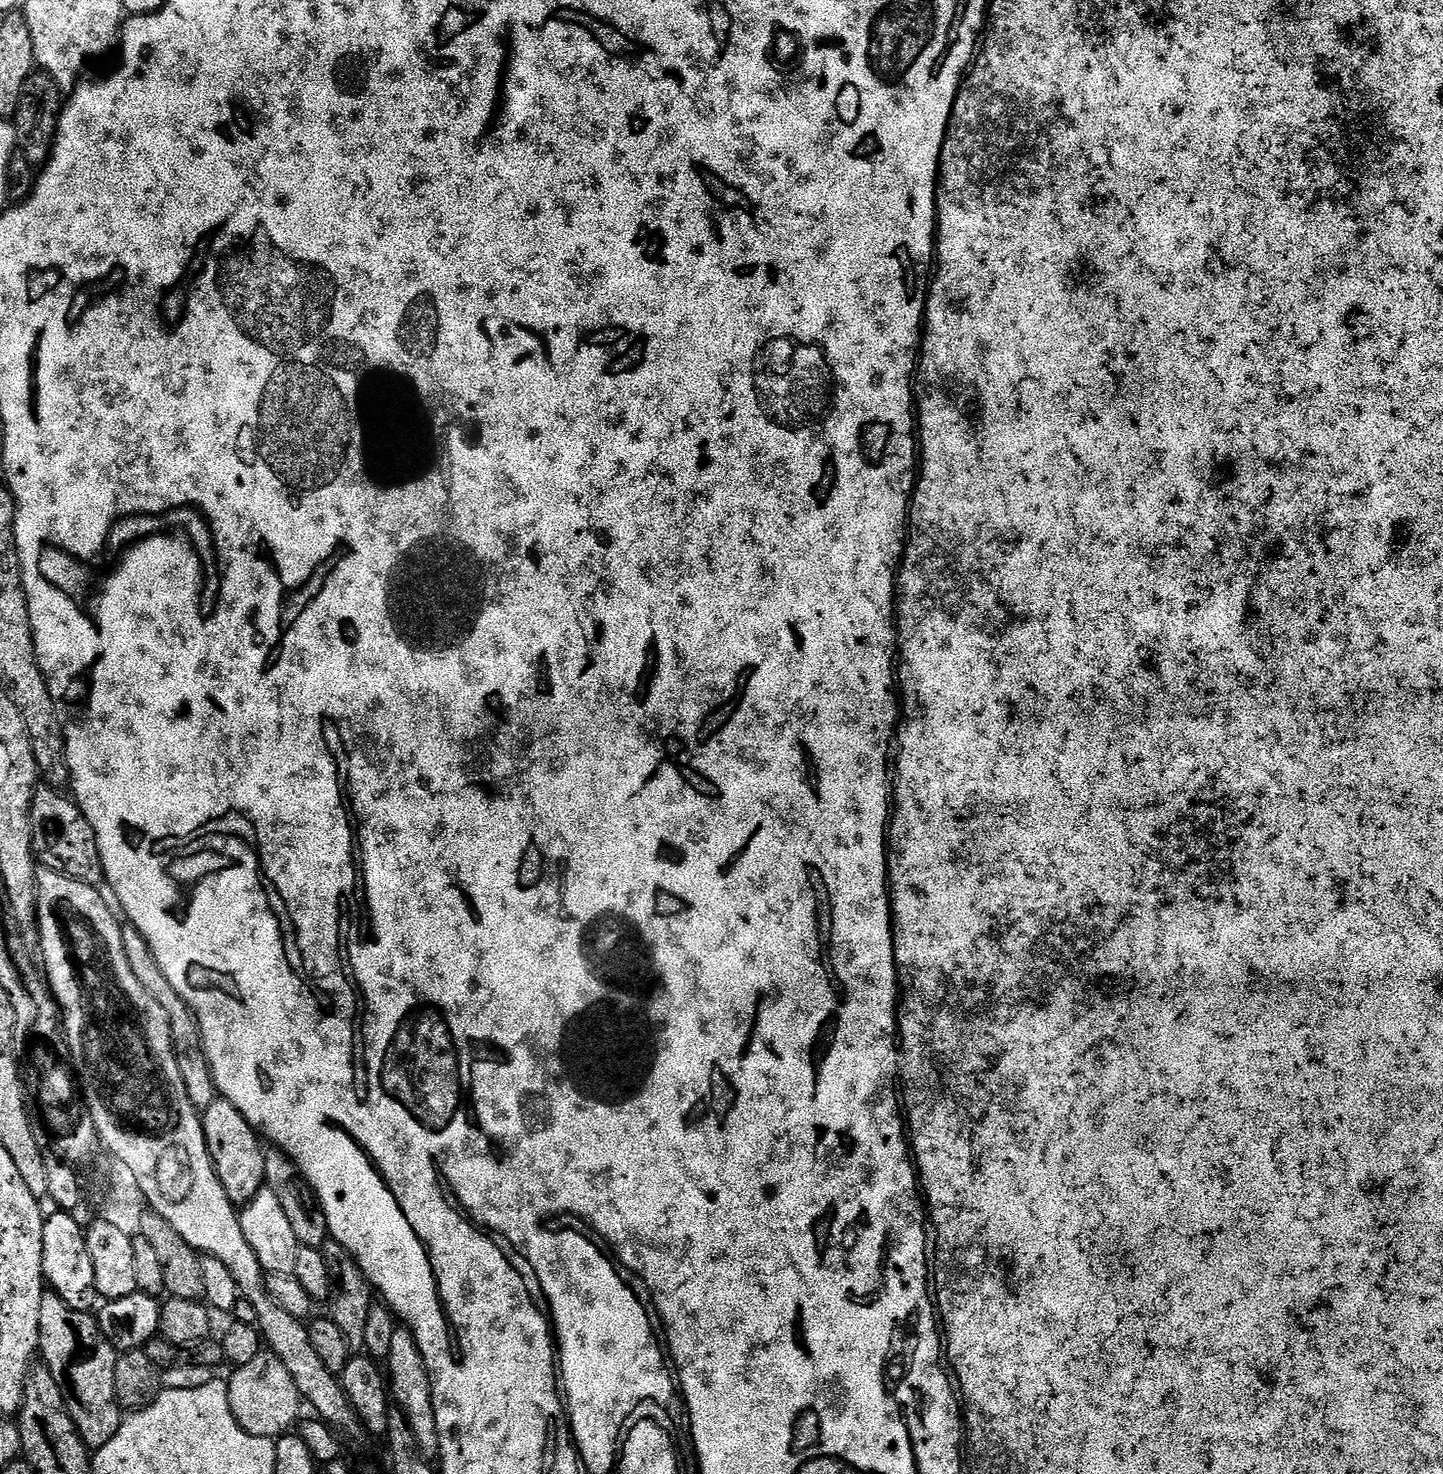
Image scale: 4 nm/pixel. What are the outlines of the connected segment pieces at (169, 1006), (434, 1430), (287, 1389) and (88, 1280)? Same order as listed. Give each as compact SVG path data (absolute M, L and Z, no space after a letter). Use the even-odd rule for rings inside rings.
M125 923L122 927L122 946L126 950L126 959L130 962L130 970L134 970L138 982L142 982L142 986L146 986L148 993L154 998L158 998L162 1010L166 1010L166 1014L170 1018L172 1043L176 1046L178 1070L182 1070L182 1082L186 1082L186 1094L190 1094L190 1102L198 1110L208 1108L218 1099L218 1093L214 1074L210 1070L210 1062L206 1058L204 1039L200 1033L198 1018L188 1009L188 1003L182 998L182 994L178 994L178 990L174 990L174 986L170 986L170 982L166 982L166 974L162 974L162 966L158 966L158 958L154 958L146 938L142 938L140 931L130 923Z
M397 1327L394 1338L390 1342L390 1354L386 1361L386 1380L390 1385L390 1396L395 1407L399 1408L400 1413L406 1418L420 1447L420 1455L425 1458L439 1457L440 1439L438 1438L438 1422L434 1418L430 1374L424 1365L422 1350L418 1350L418 1342L409 1328Z
M262 1350L258 1358L246 1362L246 1366L236 1368L233 1373L232 1377L227 1377L226 1383L230 1410L238 1426L242 1426L246 1434L254 1434L267 1440L276 1440L291 1433L302 1416L302 1397L298 1386L294 1386L294 1378L290 1378L289 1372L286 1371L282 1358L270 1351Z
M53 1211L42 1230L42 1270L44 1283L74 1310L92 1312L101 1299L94 1282L94 1261L90 1259L90 1246L86 1246L86 1228L79 1224L73 1213ZM97 1303L97 1304L96 1304ZM96 1304L96 1305L95 1305Z

